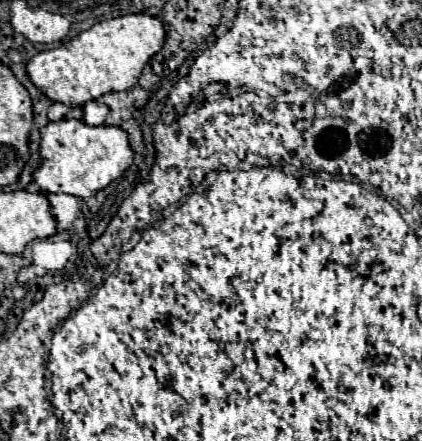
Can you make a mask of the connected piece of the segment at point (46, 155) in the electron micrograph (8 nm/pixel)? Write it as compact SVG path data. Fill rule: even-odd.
M81 119L51 121L41 129L41 165L35 171L35 183L47 193L69 193L91 197L121 177L133 163L133 149L123 127L99 125L91 127Z

